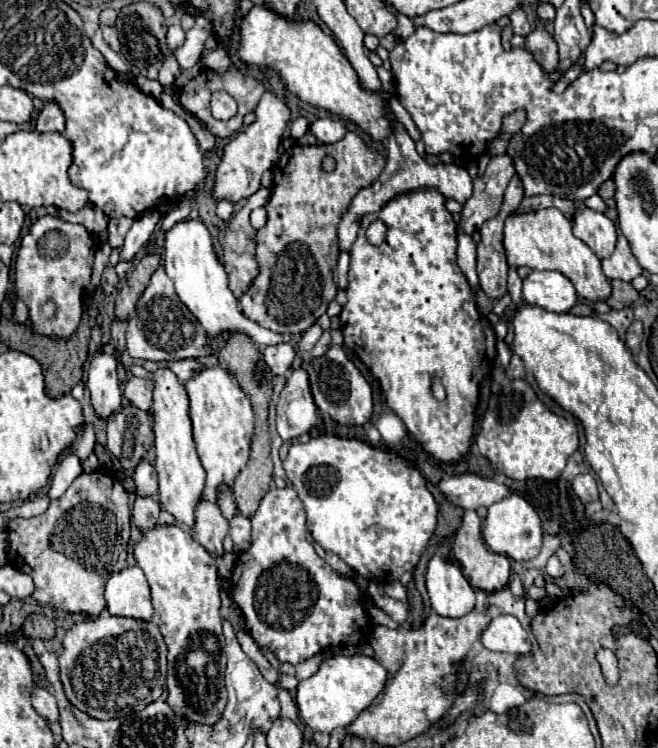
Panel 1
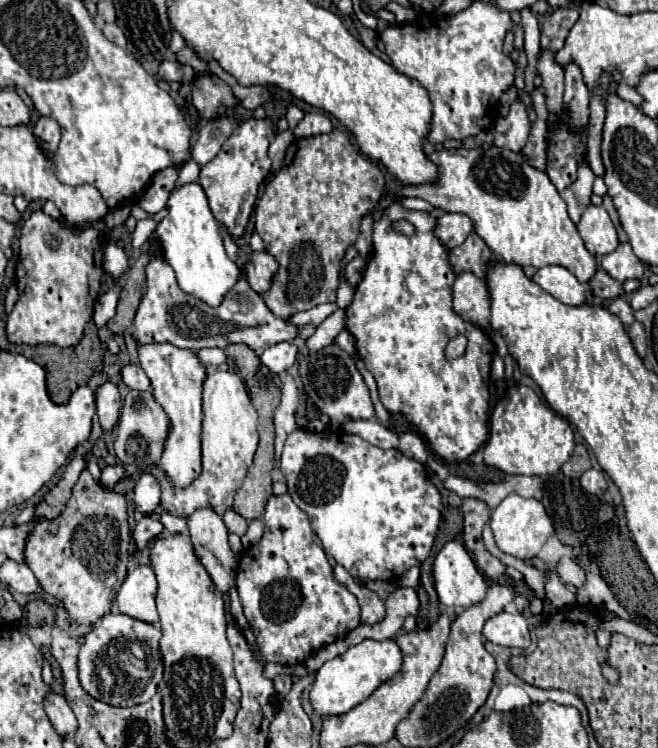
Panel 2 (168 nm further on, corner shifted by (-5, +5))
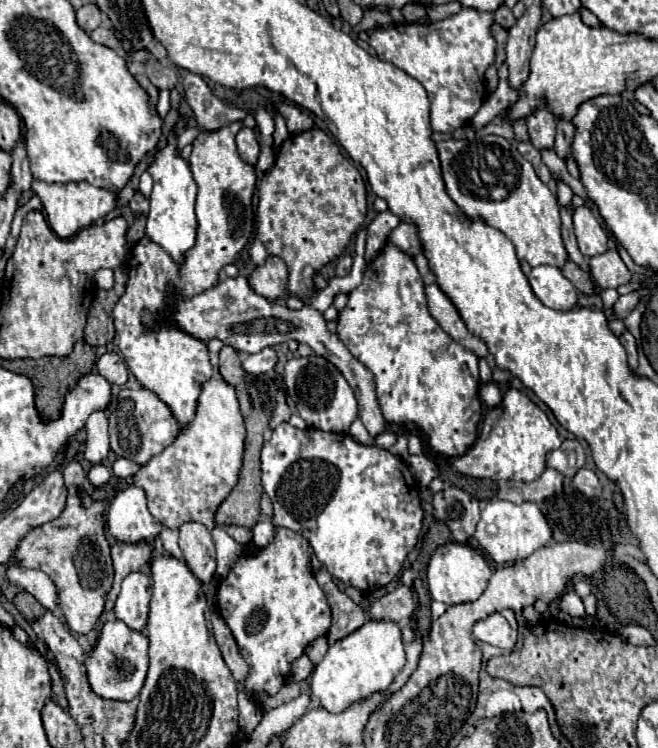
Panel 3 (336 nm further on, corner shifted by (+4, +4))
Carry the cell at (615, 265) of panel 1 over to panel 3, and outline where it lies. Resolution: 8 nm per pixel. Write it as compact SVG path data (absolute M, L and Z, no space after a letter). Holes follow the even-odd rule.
M607 250L605 254L593 256L589 260L589 266L591 266L591 274L601 290L619 288L621 284L627 284L631 280L631 272L619 258L617 250Z

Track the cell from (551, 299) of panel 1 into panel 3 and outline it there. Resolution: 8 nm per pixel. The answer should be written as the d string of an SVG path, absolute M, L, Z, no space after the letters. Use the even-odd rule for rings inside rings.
M537 266L529 274L529 284L535 296L549 308L567 312L577 304L575 286L555 266Z

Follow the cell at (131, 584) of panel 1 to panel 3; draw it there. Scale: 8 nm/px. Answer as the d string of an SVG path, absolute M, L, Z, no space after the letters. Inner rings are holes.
M131 572L123 584L115 602L115 614L131 630L143 632L149 616L151 580L143 572Z

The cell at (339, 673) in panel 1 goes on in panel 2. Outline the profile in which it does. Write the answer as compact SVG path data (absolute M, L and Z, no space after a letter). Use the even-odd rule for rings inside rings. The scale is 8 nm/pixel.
M364 639L360 645L350 647L346 653L320 667L310 691L312 711L324 717L348 713L352 707L368 699L384 681L394 677L400 671L400 667L402 667L402 653L392 639L388 641Z

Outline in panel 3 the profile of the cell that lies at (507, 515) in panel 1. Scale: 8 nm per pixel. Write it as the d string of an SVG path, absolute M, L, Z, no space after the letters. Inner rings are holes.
M489 500L487 506L481 510L481 520L473 536L495 562L503 564L523 560L537 548L547 546L551 542L551 528L539 506L533 502L523 502L519 506L507 500Z

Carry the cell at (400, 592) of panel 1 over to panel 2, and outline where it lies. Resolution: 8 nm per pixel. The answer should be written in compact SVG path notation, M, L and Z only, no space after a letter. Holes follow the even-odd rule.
M398 587L386 599L386 617L384 617L384 621L380 621L376 625L356 627L356 631L350 631L346 637L338 639L336 643L328 645L328 647L322 647L314 657L310 657L310 661L304 661L304 665L308 667L310 673L314 673L314 671L320 669L320 665L324 661L334 659L336 655L342 655L348 647L354 647L356 643L360 643L364 639L376 639L376 641L392 639L402 629L402 623L404 623L406 615L416 615L416 611L418 611L416 591L408 589L408 587Z

